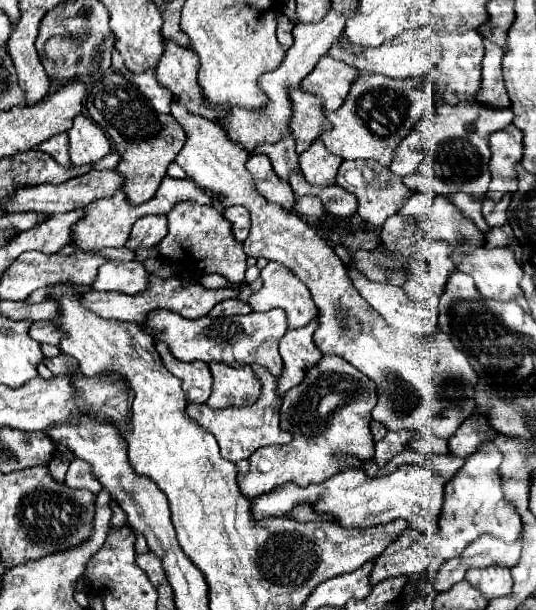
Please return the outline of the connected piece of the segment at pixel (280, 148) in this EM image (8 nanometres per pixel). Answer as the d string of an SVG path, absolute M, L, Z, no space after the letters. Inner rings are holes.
M291 133L283 135L275 143L257 143L255 153L267 155L275 173L277 173L277 177L283 179L283 181L287 181L289 175L295 171L295 159L299 159Z

